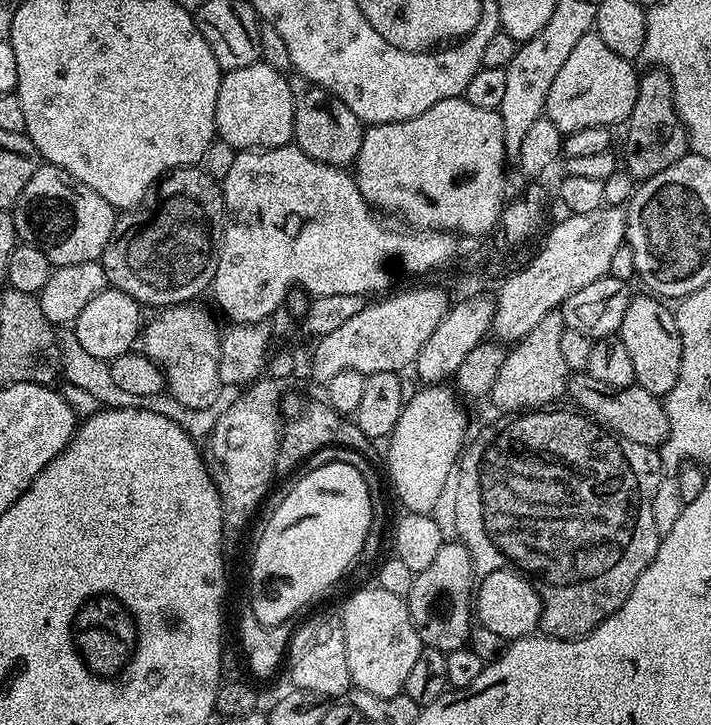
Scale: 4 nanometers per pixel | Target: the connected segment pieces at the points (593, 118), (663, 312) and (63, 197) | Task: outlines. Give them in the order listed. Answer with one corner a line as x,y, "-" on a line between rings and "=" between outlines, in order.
595,31
586,33
574,45
570,58
566,58
562,70
558,70
554,77
544,115
565,134
586,130
590,126
623,125
632,115
638,98
640,76
632,68
635,68
633,61
614,54
614,50
610,50
=
652,294
633,295
630,306
626,306
626,318
622,318
622,326
618,339
626,346
630,354
630,362
634,362
634,378
642,390
650,390
650,394
664,398
674,390
674,382
678,382
678,374
682,366
682,338
676,325
676,313
667,308
663,299
=
44,162
34,170
26,190
16,199
12,221
23,243
42,250
50,263
59,266
99,260
106,242
110,242
117,215
117,209
102,194
90,190
66,170

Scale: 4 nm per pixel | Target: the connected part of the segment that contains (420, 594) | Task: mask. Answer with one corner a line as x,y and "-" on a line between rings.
446,542
434,562
416,573
414,586
406,597
408,613
414,622
421,645
443,652
453,652
469,643
474,625
474,552
464,542

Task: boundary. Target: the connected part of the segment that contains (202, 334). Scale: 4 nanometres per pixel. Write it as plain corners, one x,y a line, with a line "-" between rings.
189,302
186,304
173,304
171,308
162,308
155,313
156,317
152,321
145,323
142,328
142,344
144,340
144,348
142,347
143,355
149,356
154,363
160,366
161,372
164,374
164,379
166,381
167,391
175,400
178,401
184,408
211,408
216,402
216,391
218,385
220,384
219,378
219,368
220,368
220,343
221,343
221,329
216,329
216,324
212,321
212,316
204,308
199,308
199,303

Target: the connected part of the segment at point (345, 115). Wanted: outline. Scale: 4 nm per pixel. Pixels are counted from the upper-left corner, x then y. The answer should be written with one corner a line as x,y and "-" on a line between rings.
315,86
309,92
299,93
294,110
292,135
295,147
300,148
310,158
335,168
344,168
356,163
356,155
362,150
365,123
334,96
329,96
324,88

